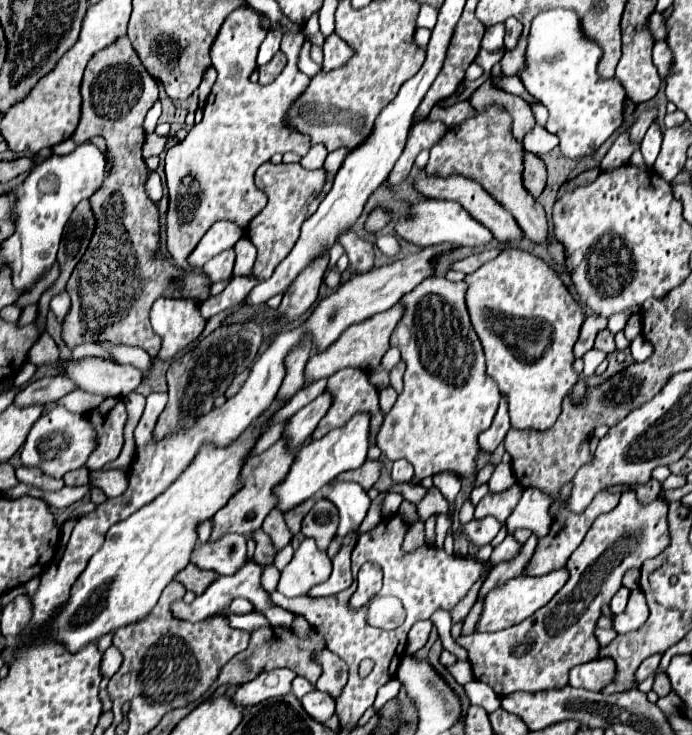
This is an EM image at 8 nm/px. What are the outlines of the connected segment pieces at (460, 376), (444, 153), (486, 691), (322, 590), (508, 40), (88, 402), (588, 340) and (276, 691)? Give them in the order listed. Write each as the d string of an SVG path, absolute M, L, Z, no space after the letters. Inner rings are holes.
M433 276L423 280L413 292L409 292L409 296L405 296L405 300L401 300L405 304L405 316L393 332L393 346L401 350L401 360L407 362L407 370L403 378L403 392L387 412L377 434L377 446L389 460L409 460L415 466L417 482L445 470L455 472L461 478L475 478L475 458L479 454L477 436L491 426L501 402L497 384L485 376L485 356L469 320L465 292L465 282L451 282L447 278Z
M491 104L483 112L475 112L473 118L449 128L449 132L431 148L431 158L425 166L431 174L449 176L461 174L479 182L503 208L507 208L525 236L533 242L545 242L547 238L547 218L543 206L525 190L523 186L523 144L511 134L511 116L499 106ZM451 134L451 136L449 136Z
M473 680L473 682L465 684L463 688L465 688L465 694L467 694L469 702L475 704L475 706L485 708L487 712L491 712L493 708L499 708L501 706L501 698L487 684L483 684L483 682Z
M353 530L343 538L341 548L333 558L331 576L325 582L313 586L311 592L307 592L307 596L329 596L329 594L345 590L351 584L351 552L355 548L357 536L359 536L359 530Z
M517 18L507 20L507 24L505 24L505 48L507 50L511 50L517 44L517 40L521 36L521 30L523 30L523 26Z
M77 390L73 394L69 394L65 400L61 400L61 404L65 404L71 412L89 412L93 408L97 408L101 404L101 400L105 400L107 396L99 396L99 394L87 394L85 390Z
M589 316L585 322L583 322L583 328L581 328L581 334L579 334L579 340L575 344L575 356L581 358L585 352L589 352L593 348L593 342L595 342L595 336L607 328L607 320L601 318L601 316Z
M281 668L281 670L271 670L271 672L261 672L255 680L243 684L233 700L237 704L243 704L245 708L247 706L253 706L253 704L259 704L263 700L269 700L269 698L277 698L277 696L285 696L285 694L291 694L291 682L297 674L289 668Z

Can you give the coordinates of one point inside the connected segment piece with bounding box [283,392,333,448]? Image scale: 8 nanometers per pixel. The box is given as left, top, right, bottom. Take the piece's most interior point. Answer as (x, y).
(301, 426)

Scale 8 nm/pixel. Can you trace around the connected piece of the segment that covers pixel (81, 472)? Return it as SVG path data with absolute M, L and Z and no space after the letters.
M79 468L79 470L73 470L73 472L67 472L63 476L65 480L65 486L83 486L87 484L89 476L87 476L87 468Z

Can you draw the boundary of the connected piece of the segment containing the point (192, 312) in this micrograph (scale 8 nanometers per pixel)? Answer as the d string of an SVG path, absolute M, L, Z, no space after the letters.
M161 298L151 308L151 326L163 340L159 358L169 360L197 340L205 328L205 320L201 318L195 300Z

